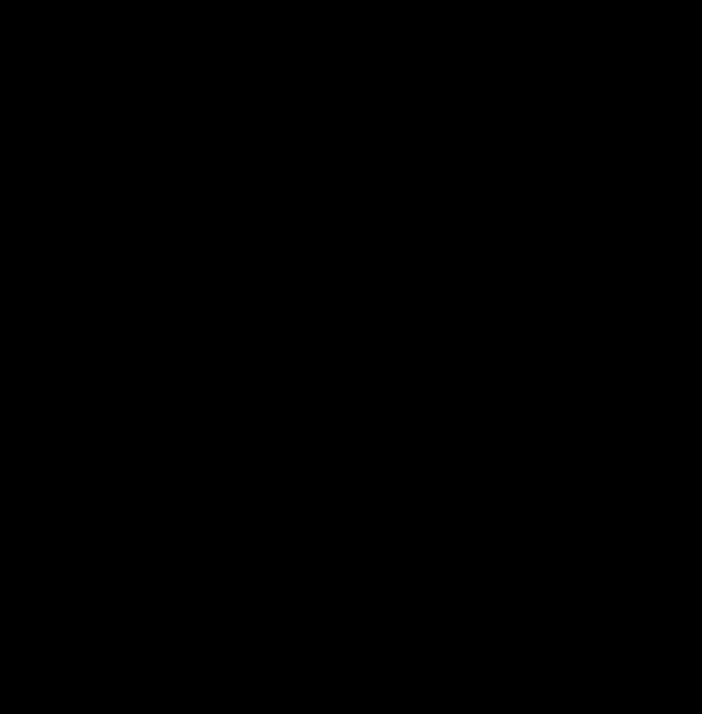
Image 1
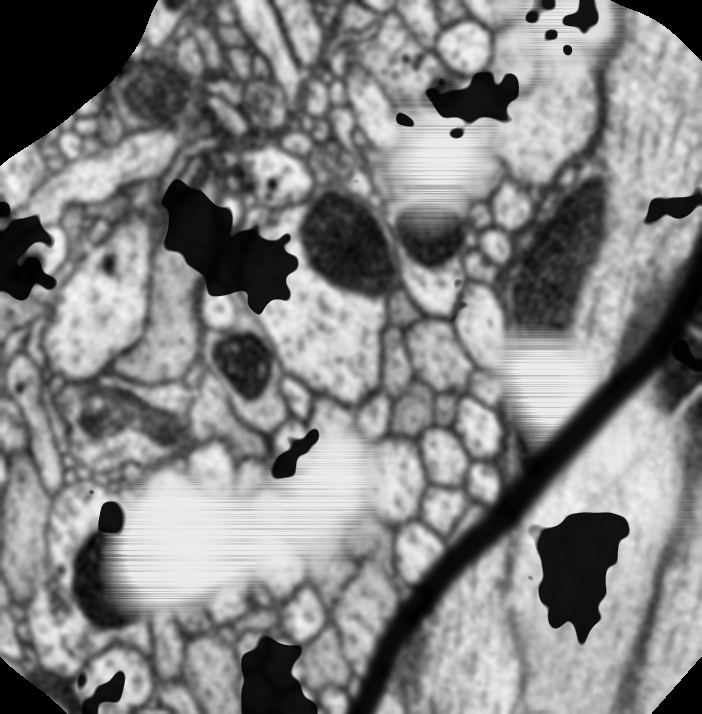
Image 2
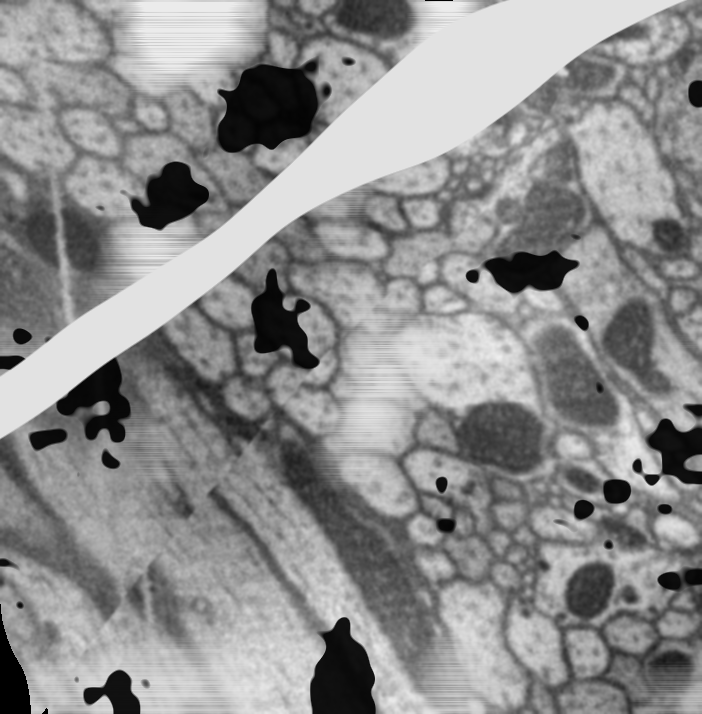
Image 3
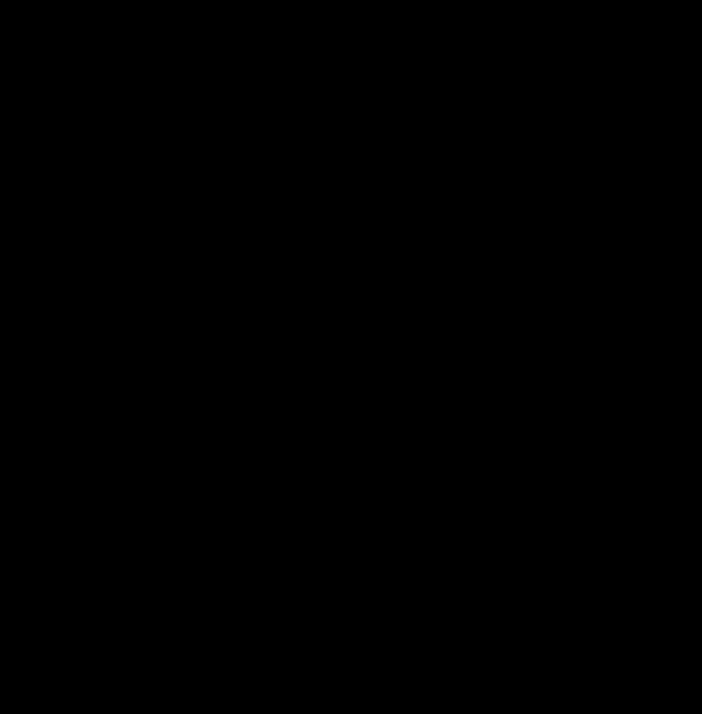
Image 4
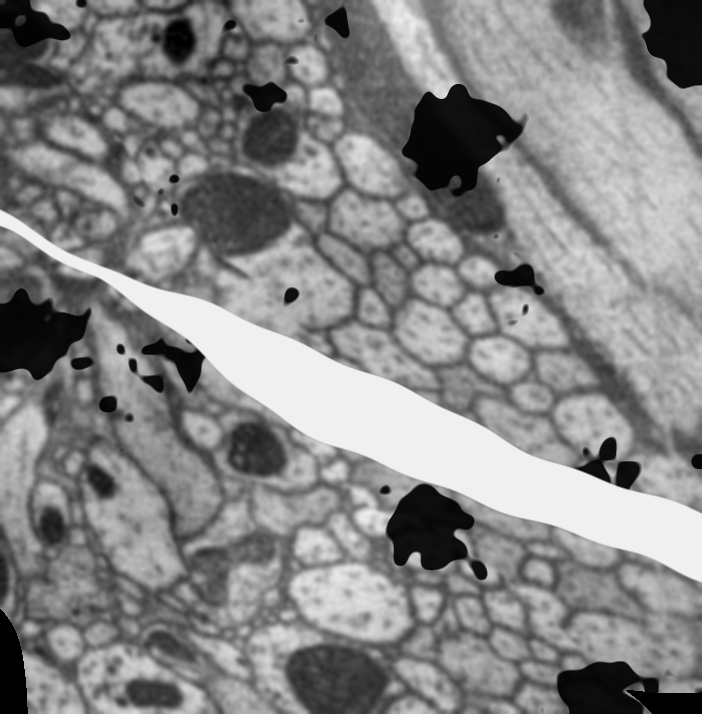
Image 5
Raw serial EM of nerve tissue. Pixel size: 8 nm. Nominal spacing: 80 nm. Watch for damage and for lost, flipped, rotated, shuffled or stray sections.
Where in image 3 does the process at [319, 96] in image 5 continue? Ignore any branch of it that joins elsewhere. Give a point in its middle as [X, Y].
[422, 529]

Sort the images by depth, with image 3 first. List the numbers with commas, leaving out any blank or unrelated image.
3, 5, 2

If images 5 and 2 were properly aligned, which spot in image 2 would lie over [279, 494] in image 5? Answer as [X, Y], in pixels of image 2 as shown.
[231, 413]

